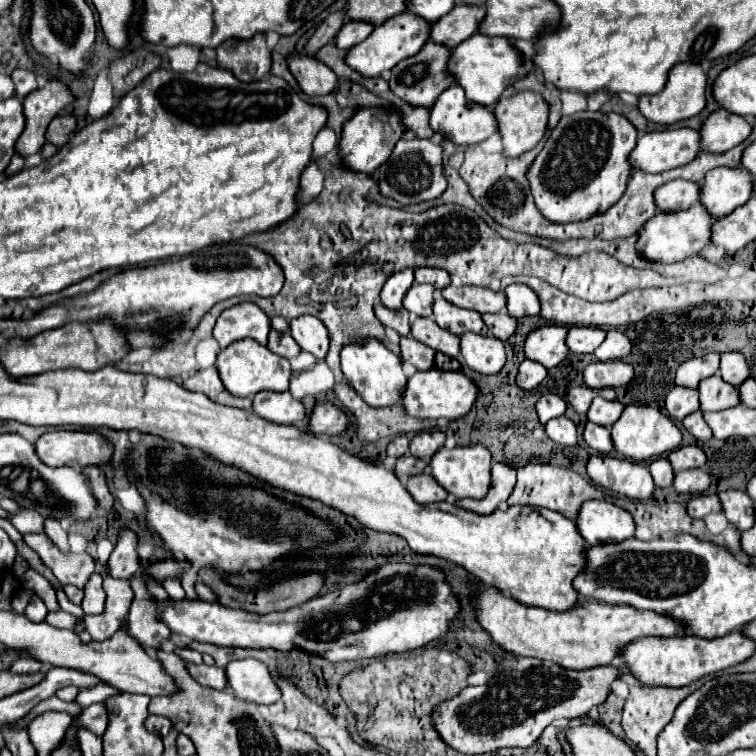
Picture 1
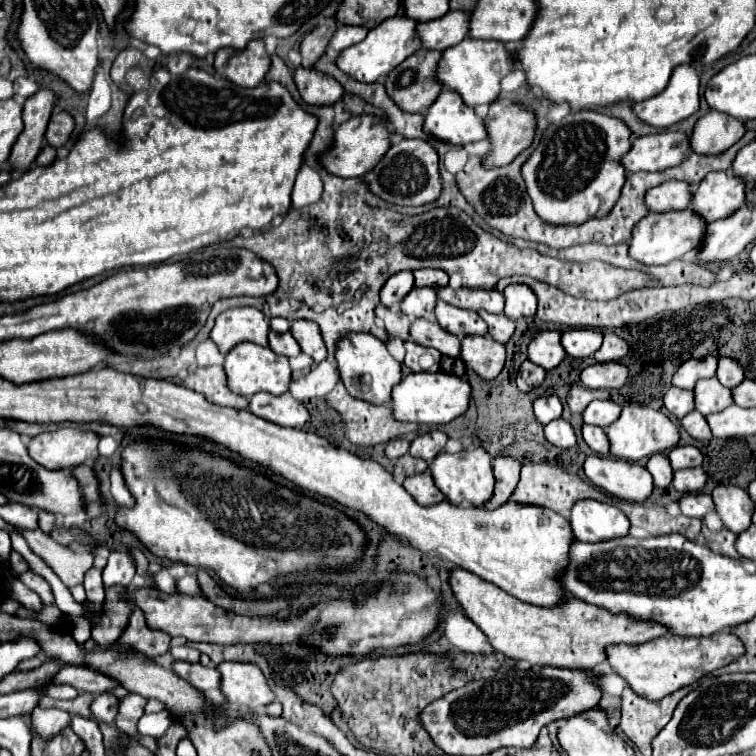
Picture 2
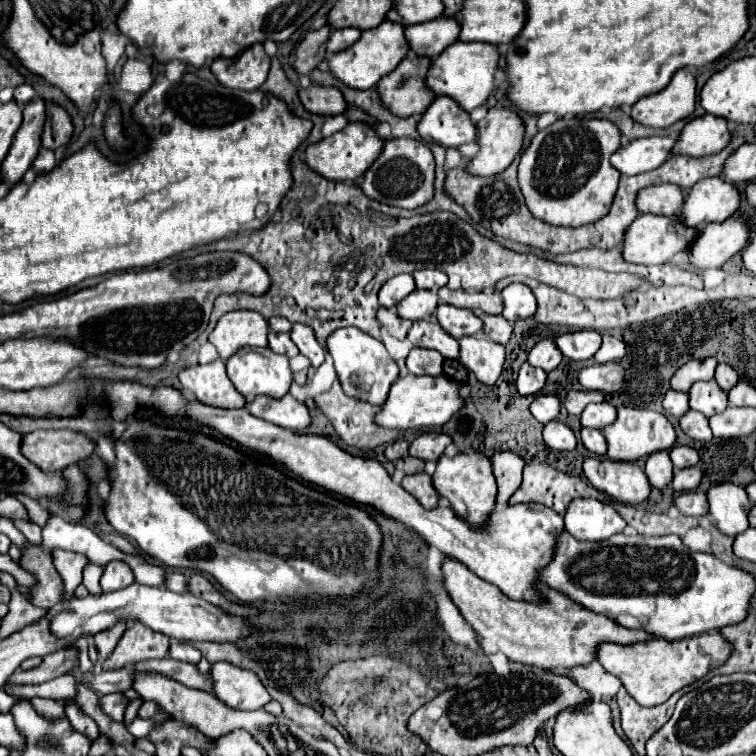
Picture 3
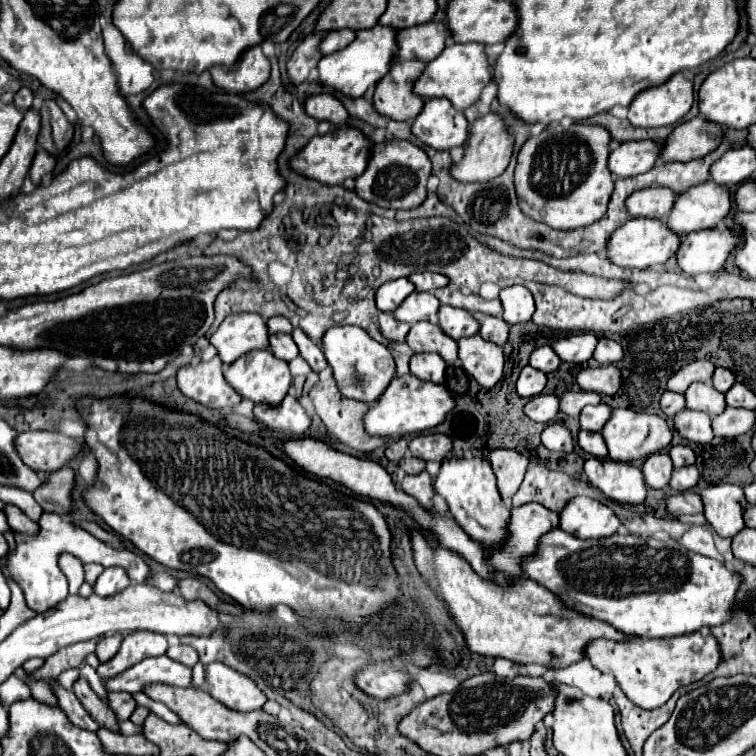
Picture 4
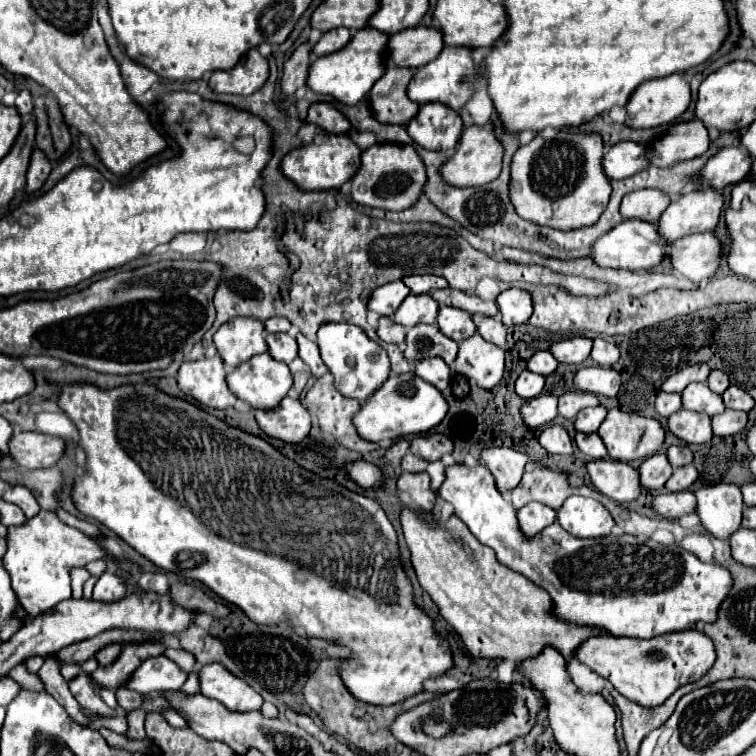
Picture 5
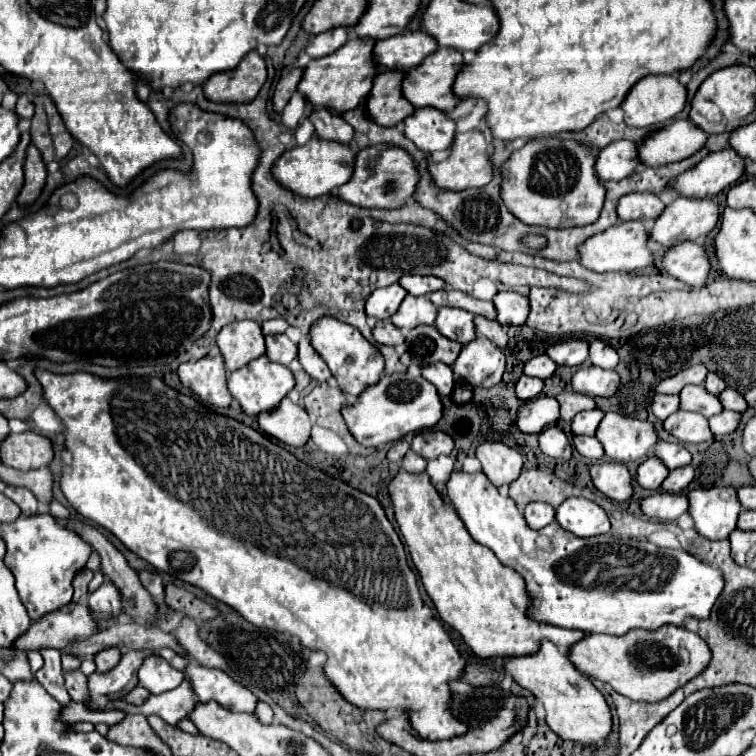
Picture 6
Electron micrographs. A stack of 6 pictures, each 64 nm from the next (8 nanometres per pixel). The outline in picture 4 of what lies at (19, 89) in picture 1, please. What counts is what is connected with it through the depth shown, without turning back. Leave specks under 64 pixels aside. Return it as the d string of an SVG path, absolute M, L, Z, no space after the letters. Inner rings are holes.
M22 86L22 88L14 94L14 104L18 106L20 112L26 112L26 110L32 106L32 102L34 102L34 94L32 94L32 90L26 88L26 86Z

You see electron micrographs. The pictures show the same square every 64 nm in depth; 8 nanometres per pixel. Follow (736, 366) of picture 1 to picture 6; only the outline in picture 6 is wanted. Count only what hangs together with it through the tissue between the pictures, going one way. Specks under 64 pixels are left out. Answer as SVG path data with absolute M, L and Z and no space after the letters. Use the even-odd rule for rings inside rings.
M710 372L708 374L708 378L706 378L706 382L704 382L704 386L706 386L706 390L708 392L712 392L712 394L720 394L724 388L726 388L726 382L724 382L724 378L720 376L720 374L716 374L716 372Z

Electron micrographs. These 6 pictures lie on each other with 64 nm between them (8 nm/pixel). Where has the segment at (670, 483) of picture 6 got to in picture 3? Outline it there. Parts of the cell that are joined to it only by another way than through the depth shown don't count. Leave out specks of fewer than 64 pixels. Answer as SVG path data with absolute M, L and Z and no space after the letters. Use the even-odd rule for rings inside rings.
M690 466L690 468L682 468L682 470L674 470L674 480L672 480L672 488L676 492L690 492L696 490L702 482L702 470L698 466Z

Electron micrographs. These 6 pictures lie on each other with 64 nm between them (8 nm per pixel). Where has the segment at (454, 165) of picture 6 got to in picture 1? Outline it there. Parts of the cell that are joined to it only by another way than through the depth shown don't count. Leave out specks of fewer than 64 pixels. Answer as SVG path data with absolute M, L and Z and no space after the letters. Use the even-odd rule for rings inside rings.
M524 90L524 92L518 92L514 96L506 96L506 98L500 98L494 106L494 114L498 118L498 130L502 134L502 142L504 142L504 154L508 156L518 156L518 154L524 154L528 150L532 150L544 136L546 132L546 126L548 126L548 114L550 114L550 106L548 102L538 94L538 92L532 92L532 90Z

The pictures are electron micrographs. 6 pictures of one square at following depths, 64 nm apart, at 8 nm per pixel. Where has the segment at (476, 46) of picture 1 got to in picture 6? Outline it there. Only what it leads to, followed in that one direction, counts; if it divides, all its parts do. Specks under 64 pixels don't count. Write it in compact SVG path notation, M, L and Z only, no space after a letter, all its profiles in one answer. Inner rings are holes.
M438 48L420 66L406 72L402 92L414 104L414 108L434 106L434 108L444 110L444 112L452 112L460 104L460 98L454 94L454 80L462 68L464 68L462 52L452 50L452 48Z

